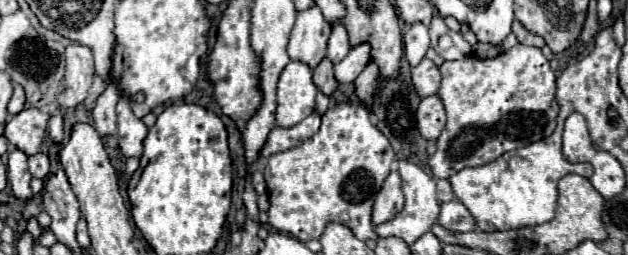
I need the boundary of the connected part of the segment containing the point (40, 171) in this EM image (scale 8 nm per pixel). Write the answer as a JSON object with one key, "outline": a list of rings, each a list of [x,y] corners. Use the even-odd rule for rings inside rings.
{"outline":[[[38,152],[38,154],[30,156],[28,164],[30,164],[32,176],[36,176],[36,178],[44,180],[50,174],[50,162],[48,162],[48,156],[44,152]]]}

